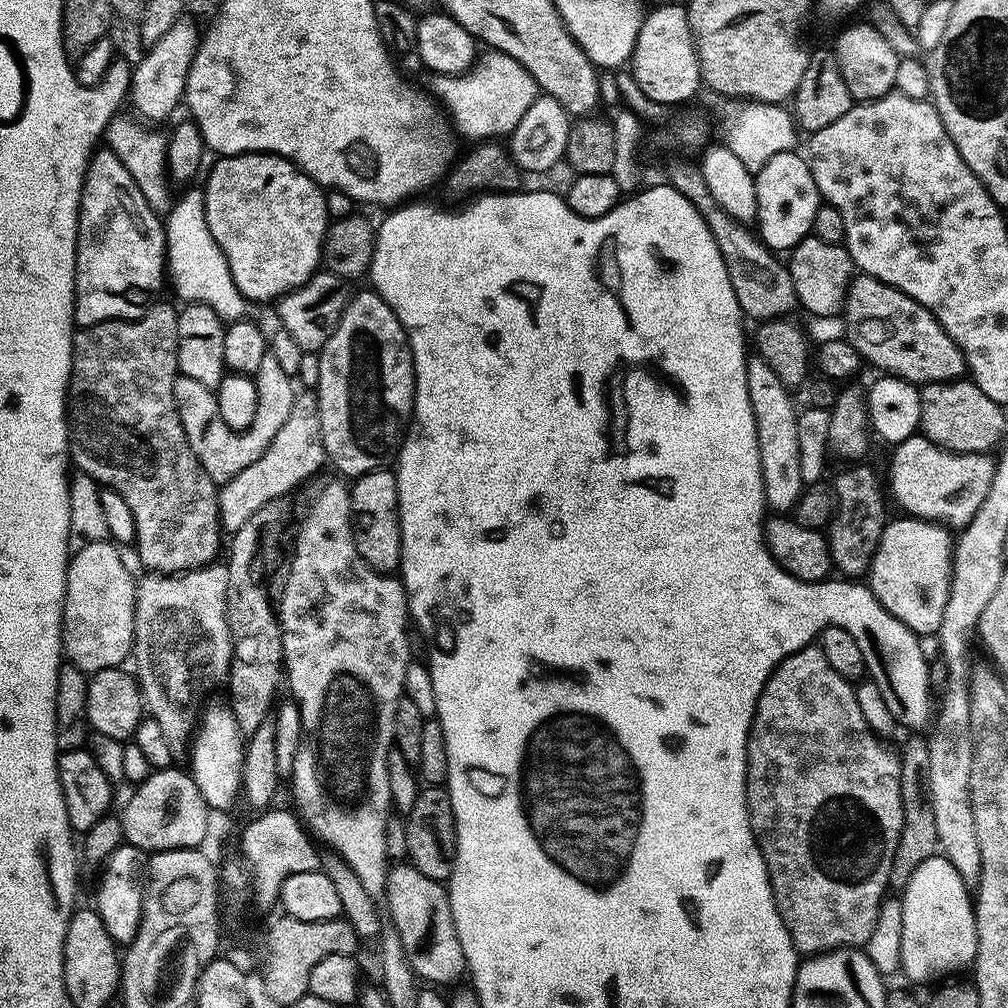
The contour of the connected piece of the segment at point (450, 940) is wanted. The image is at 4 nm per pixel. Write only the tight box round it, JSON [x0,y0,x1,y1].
[387,866,468,986]

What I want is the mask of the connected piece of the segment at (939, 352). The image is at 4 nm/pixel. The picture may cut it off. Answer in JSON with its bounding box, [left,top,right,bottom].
[842,275,968,386]

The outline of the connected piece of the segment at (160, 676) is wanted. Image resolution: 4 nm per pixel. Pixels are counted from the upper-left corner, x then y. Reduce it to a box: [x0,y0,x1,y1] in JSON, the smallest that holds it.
[132,562,232,758]

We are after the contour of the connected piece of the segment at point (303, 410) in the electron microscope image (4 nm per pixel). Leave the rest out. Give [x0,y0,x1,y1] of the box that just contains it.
[220,390,328,534]

